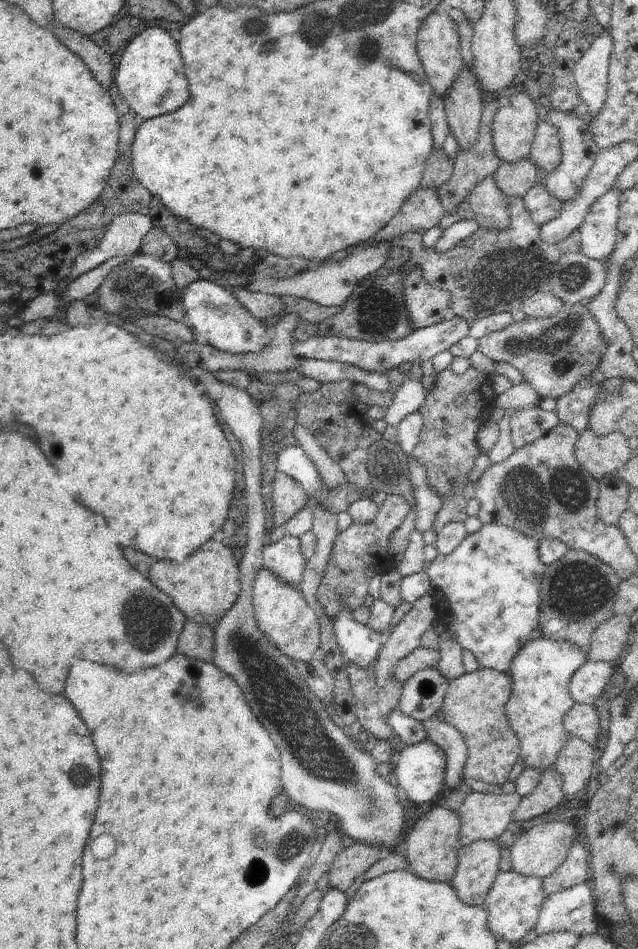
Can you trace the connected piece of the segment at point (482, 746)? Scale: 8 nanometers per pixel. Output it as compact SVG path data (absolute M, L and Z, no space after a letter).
M479 667L452 680L446 690L440 714L444 717L442 720L456 728L466 742L468 760L462 770L463 778L502 787L509 782L510 772L519 760L521 750L505 714L512 693L509 673Z

